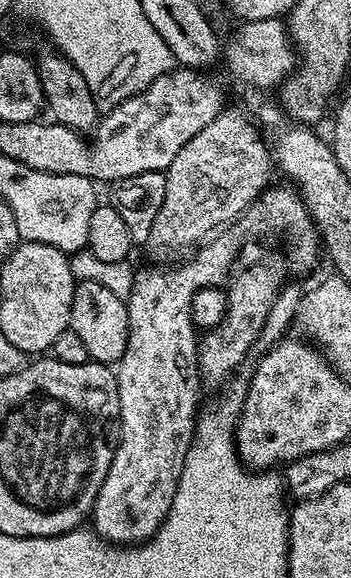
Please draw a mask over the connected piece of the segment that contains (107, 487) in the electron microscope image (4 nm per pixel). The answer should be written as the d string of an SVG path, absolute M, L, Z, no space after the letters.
M293 185L284 186L266 187L261 197L249 206L240 221L214 234L208 245L198 246L188 256L190 259L186 263L181 263L178 267L145 267L133 279L133 288L130 289L129 295L127 294L129 305L127 349L123 349L123 357L115 365L121 410L119 442L113 450L111 469L107 469L107 477L99 489L91 516L92 530L110 543L136 545L150 539L167 517L171 501L175 501L179 473L183 473L183 461L193 440L193 428L199 414L197 393L201 387L203 388L203 380L197 370L199 331L193 326L191 317L191 301L195 293L204 287L221 287L230 278L235 267L233 262L241 251L241 242L244 241L248 231L253 235L281 235L286 249L289 250L287 267L292 274L293 271L297 275L307 274L316 265L317 254L319 256L322 254L323 244L300 191Z

